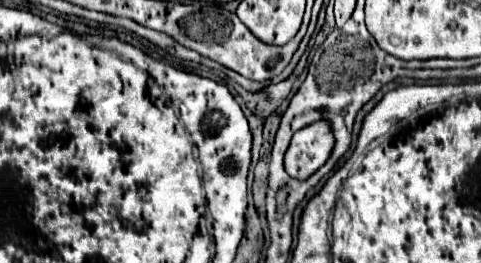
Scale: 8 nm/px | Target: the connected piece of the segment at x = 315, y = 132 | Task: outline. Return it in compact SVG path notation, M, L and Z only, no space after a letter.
M314 121L300 129L286 151L286 173L294 179L314 175L334 151L334 133L330 121Z

